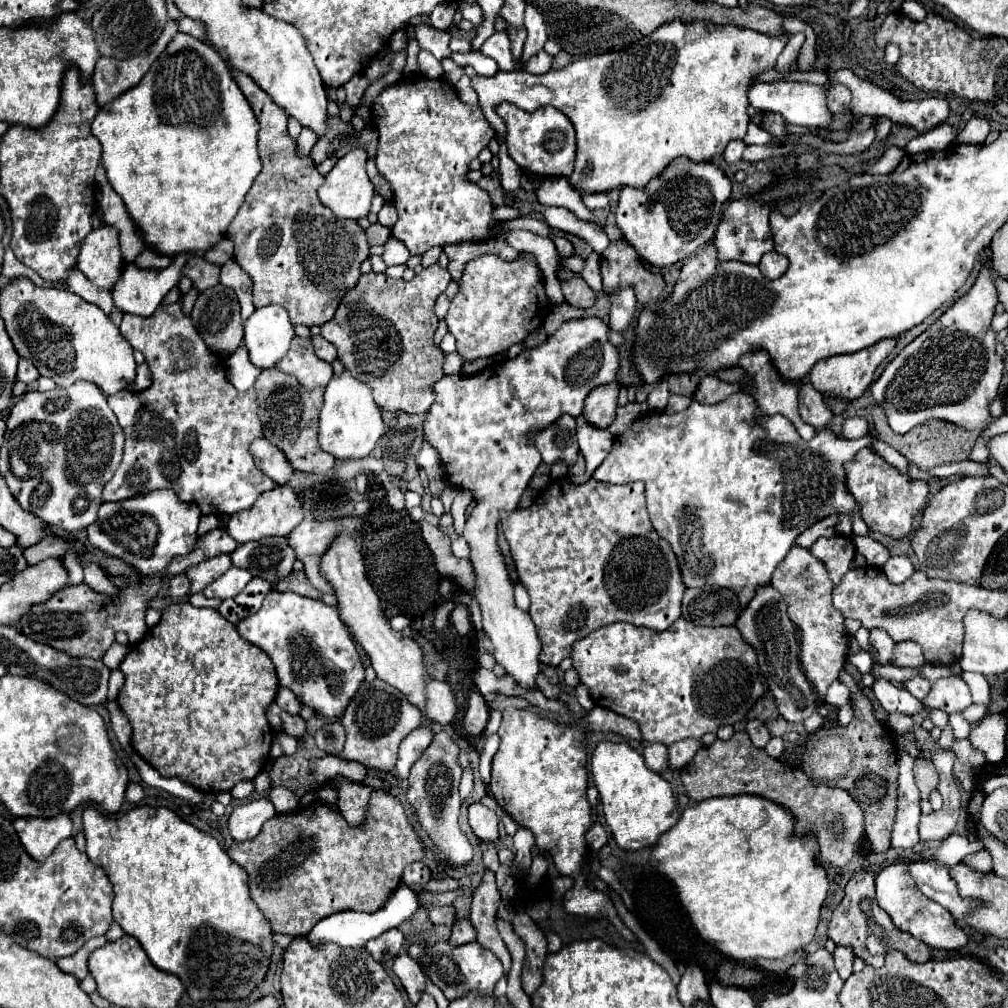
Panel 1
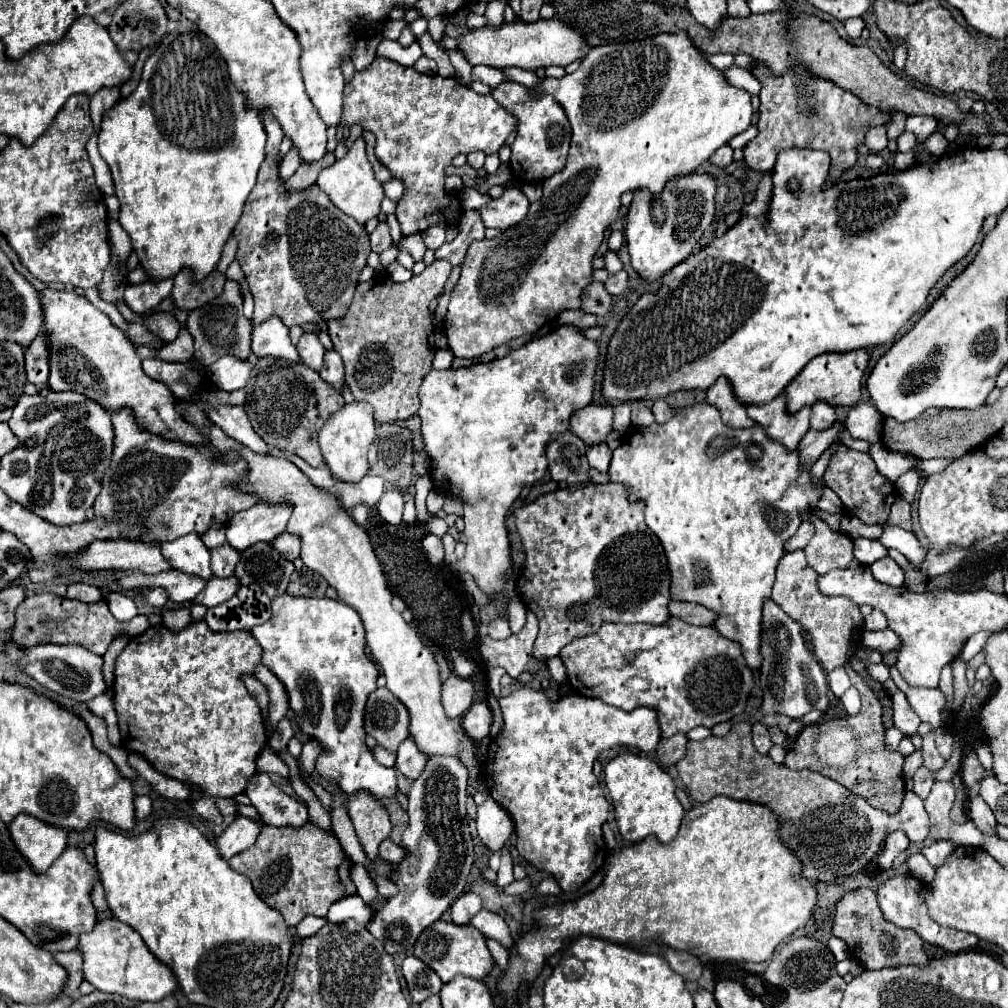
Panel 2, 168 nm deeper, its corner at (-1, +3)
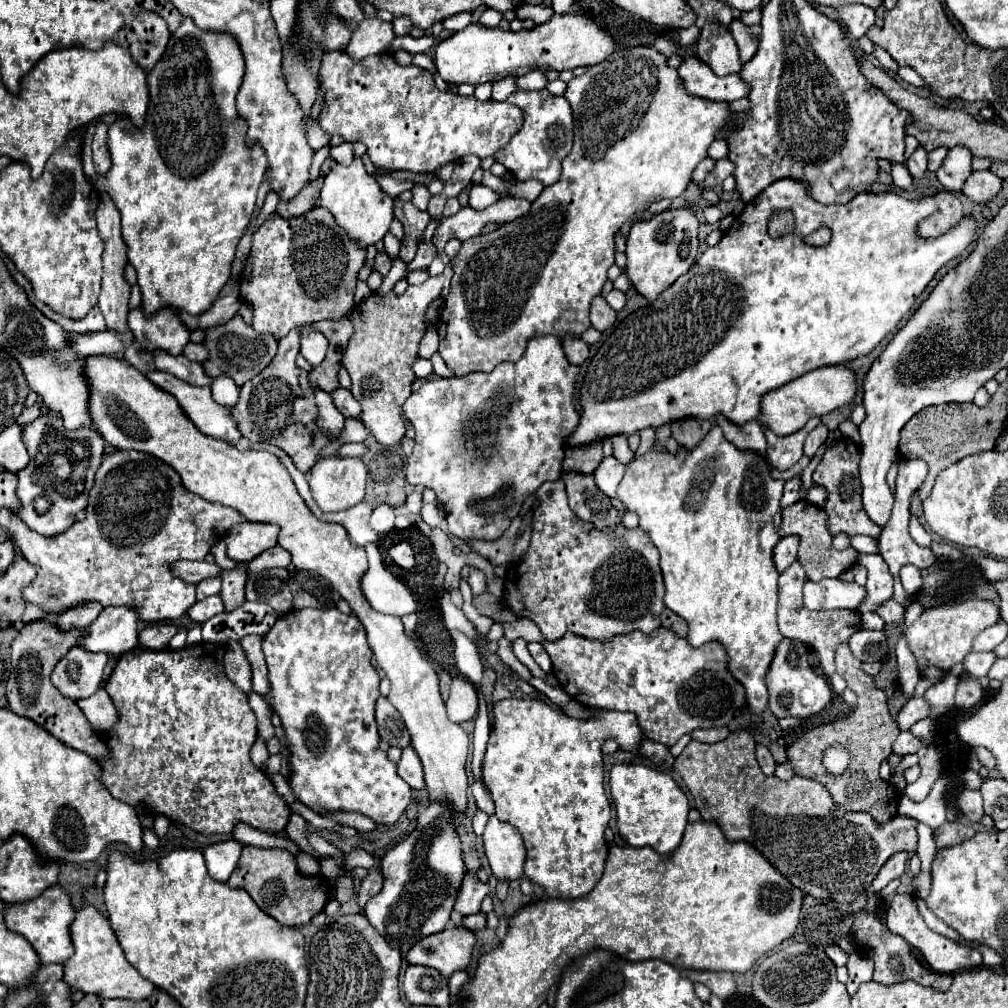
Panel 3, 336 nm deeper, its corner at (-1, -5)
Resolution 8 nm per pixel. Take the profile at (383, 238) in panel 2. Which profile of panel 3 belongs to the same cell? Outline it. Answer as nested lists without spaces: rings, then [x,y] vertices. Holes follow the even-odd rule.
[[[377,251],[377,255],[375,255],[375,267],[377,267],[377,271],[379,271],[381,275],[387,275],[389,269],[391,269],[391,259],[389,259],[389,255],[383,253],[383,251]]]

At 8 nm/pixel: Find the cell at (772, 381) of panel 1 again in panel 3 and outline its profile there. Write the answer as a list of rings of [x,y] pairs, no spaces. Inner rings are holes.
[[[811,417],[803,429],[799,429],[793,435],[785,435],[785,437],[779,437],[771,429],[763,427],[763,433],[765,433],[767,441],[769,441],[767,443],[767,461],[771,463],[771,467],[775,467],[777,471],[791,469],[803,455],[803,441],[805,441],[805,437],[819,423],[821,423],[819,417]]]

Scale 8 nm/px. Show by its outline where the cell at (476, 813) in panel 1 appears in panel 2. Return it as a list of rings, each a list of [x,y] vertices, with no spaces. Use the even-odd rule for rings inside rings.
[[[491,797],[485,799],[481,807],[477,807],[477,831],[479,839],[489,851],[501,851],[513,833],[513,821],[499,803]]]

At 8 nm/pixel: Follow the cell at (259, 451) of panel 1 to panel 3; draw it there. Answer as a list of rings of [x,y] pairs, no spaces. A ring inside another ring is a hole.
[[[149,371],[149,373],[147,373],[147,379],[149,379],[151,383],[155,383],[159,389],[171,393],[171,395],[179,401],[179,405],[181,405],[181,409],[185,411],[185,415],[187,415],[187,417],[197,425],[197,429],[203,431],[205,435],[209,435],[209,437],[213,437],[213,439],[219,439],[219,441],[225,441],[225,443],[229,443],[229,445],[235,445],[235,443],[241,439],[241,433],[239,433],[239,429],[237,429],[237,425],[235,425],[235,419],[233,419],[233,415],[231,415],[231,407],[223,407],[223,405],[215,403],[213,397],[211,397],[211,389],[209,389],[209,387],[195,387],[195,385],[191,385],[191,383],[187,383],[187,381],[177,379],[177,377],[171,375],[171,373],[161,373],[161,371]]]

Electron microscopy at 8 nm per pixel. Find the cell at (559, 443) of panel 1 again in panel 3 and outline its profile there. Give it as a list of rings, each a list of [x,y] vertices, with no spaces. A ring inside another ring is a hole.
[[[567,471],[561,473],[561,481],[565,483],[565,491],[569,497],[569,507],[581,519],[595,523],[595,527],[611,529],[619,521],[619,511],[609,507],[609,497],[599,491],[593,475]]]

